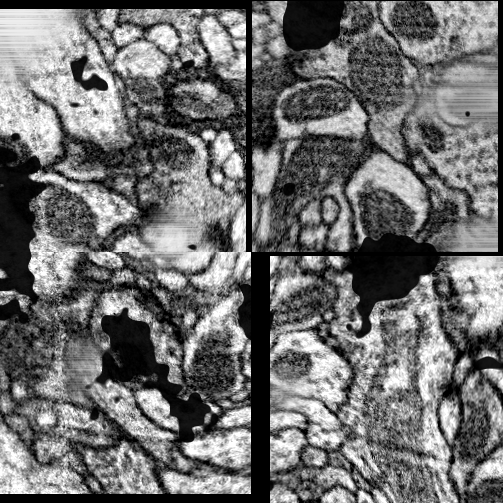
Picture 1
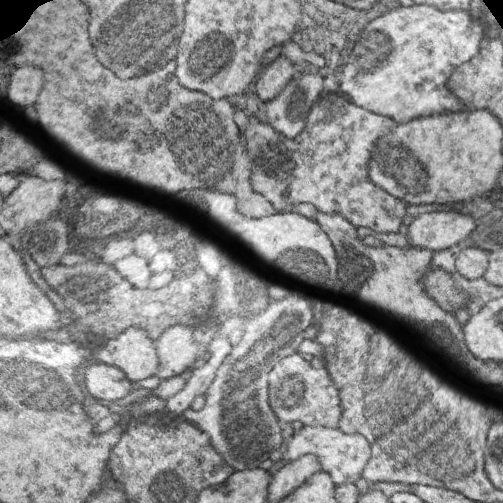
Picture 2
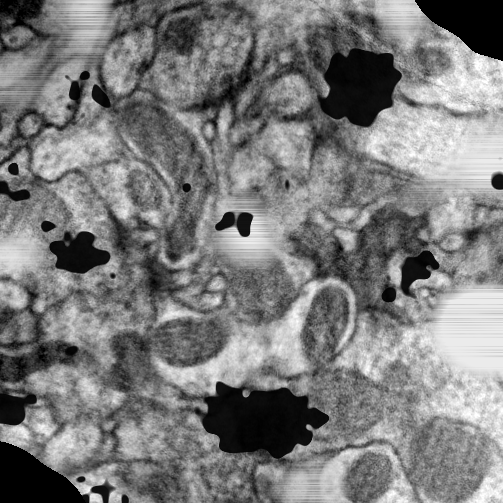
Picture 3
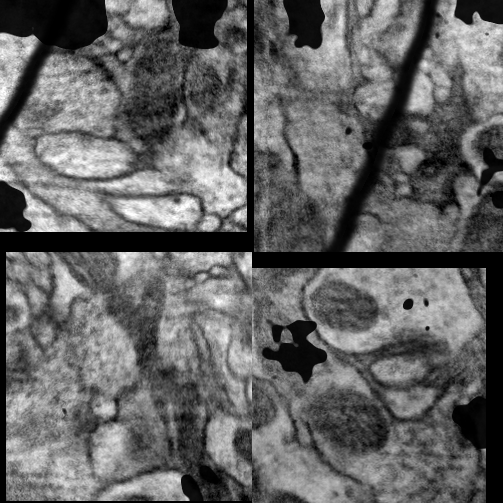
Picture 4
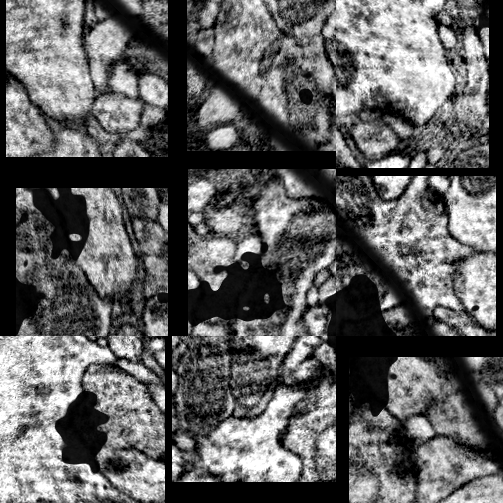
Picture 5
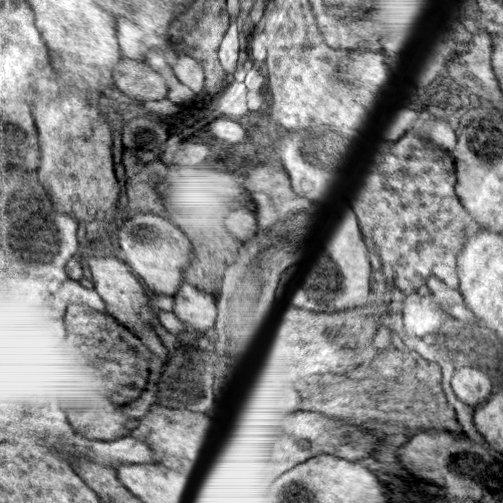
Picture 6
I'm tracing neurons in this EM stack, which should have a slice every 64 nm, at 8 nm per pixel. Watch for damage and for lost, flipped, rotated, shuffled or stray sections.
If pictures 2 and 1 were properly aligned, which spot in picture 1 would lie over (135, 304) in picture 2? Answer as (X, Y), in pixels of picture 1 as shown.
(204, 196)

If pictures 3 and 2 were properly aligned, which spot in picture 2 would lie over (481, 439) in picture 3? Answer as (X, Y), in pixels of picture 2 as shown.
(95, 45)

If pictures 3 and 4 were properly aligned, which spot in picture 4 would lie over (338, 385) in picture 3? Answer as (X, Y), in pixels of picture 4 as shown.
(274, 366)

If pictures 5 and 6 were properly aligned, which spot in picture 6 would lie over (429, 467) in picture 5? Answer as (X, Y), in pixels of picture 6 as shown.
(283, 437)

